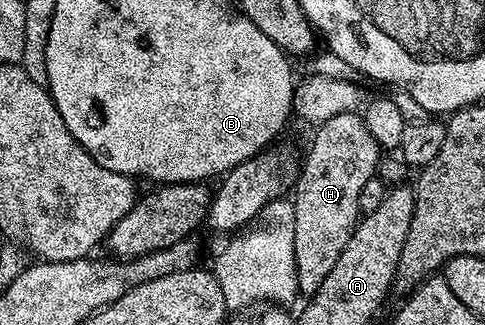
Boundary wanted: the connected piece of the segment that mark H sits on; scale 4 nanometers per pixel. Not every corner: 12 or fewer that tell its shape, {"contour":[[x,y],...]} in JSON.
{"contour":[[358,112],[317,127],[294,184],[298,289],[360,221],[380,147]]}

